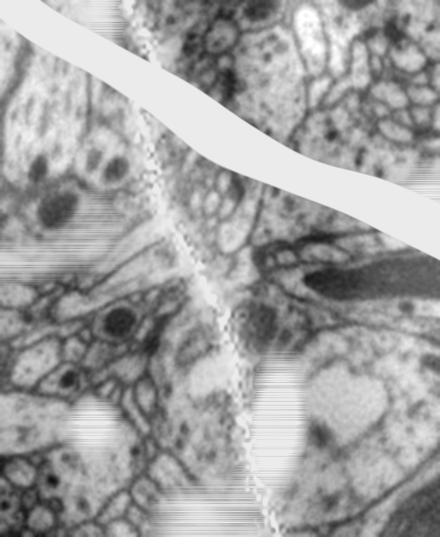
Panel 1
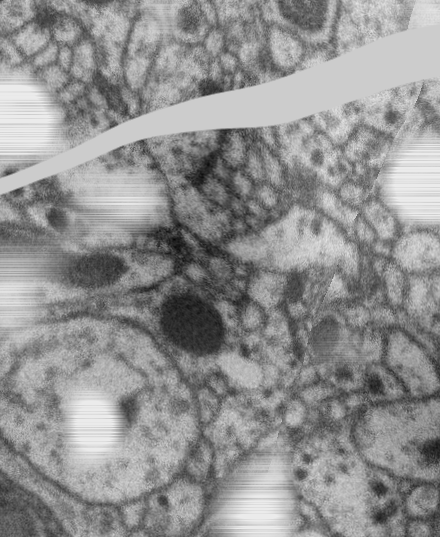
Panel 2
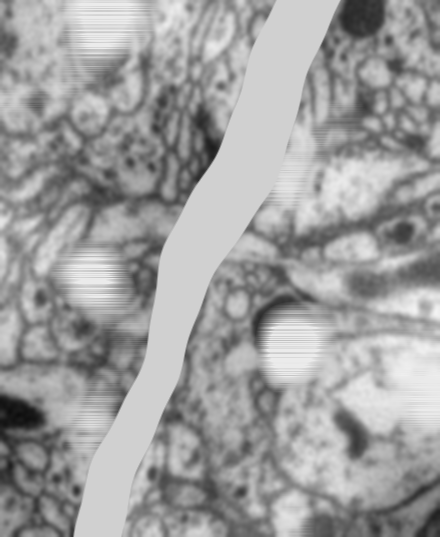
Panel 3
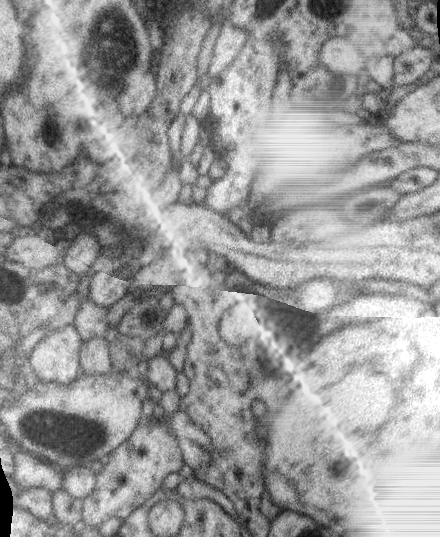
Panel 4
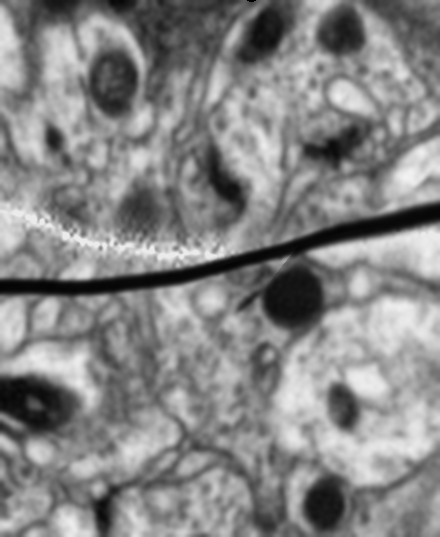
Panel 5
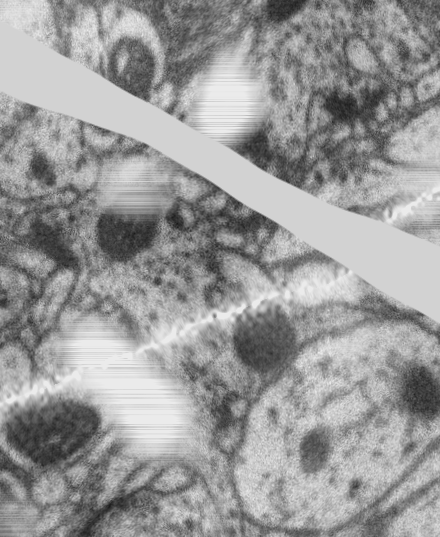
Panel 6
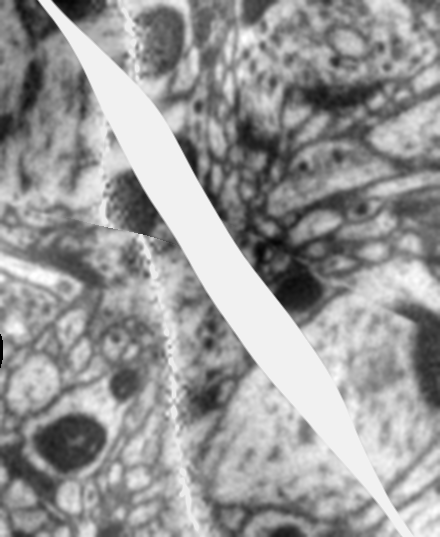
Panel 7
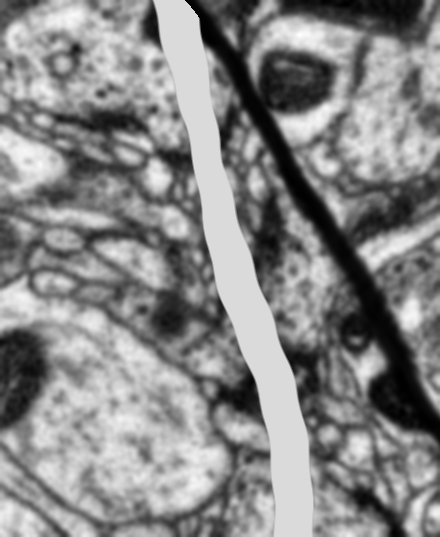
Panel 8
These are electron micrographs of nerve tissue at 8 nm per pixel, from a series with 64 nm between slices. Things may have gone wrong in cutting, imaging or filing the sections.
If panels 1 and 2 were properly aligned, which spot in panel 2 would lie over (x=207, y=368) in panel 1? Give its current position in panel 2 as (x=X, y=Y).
(x=246, y=366)

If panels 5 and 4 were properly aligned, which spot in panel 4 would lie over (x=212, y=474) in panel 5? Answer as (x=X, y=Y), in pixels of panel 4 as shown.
(x=207, y=506)

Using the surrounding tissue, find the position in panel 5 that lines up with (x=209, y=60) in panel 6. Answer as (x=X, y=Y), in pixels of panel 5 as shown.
(x=186, y=93)

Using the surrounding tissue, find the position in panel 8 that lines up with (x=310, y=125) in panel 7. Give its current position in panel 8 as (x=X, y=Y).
(x=119, y=149)

